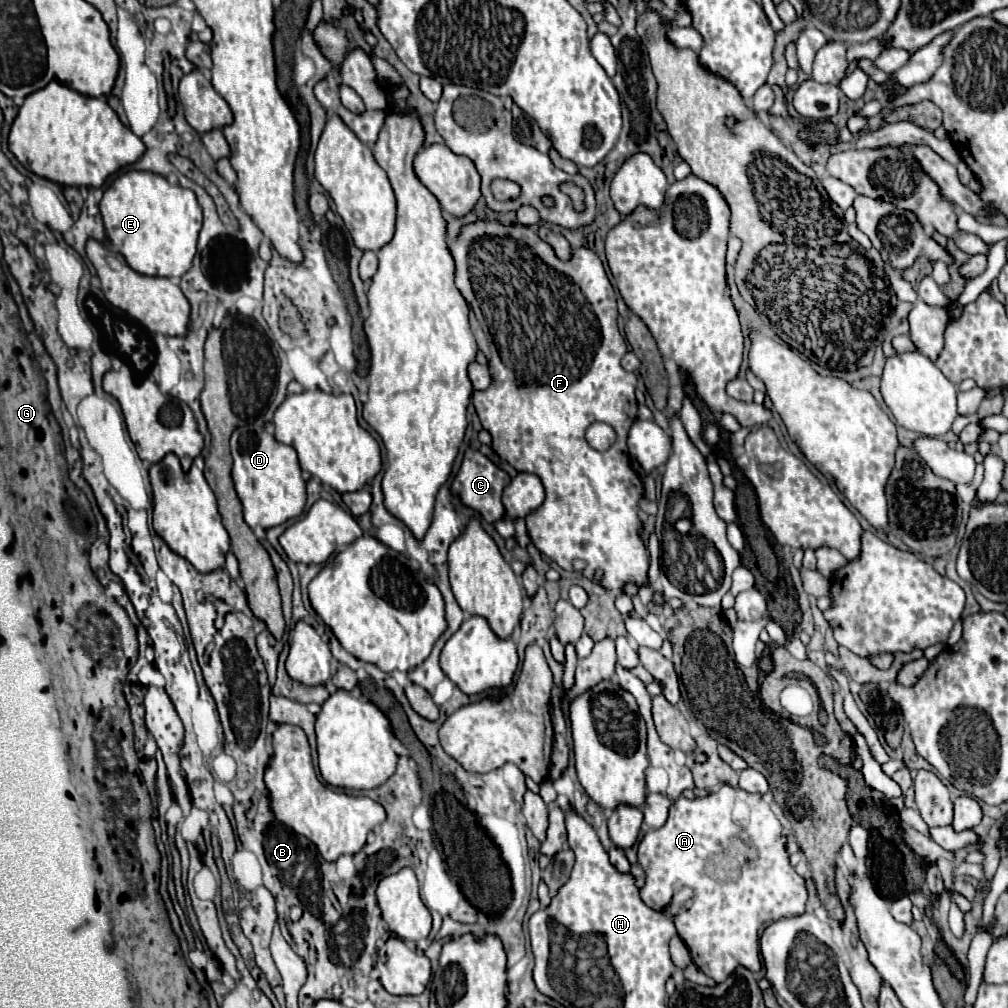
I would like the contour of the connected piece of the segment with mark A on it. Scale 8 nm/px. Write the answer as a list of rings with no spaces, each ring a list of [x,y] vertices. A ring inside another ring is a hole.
[[[722,784],[716,792],[704,796],[704,798],[688,800],[688,798],[680,796],[670,806],[670,814],[668,814],[666,824],[658,830],[646,832],[638,844],[638,864],[646,872],[646,882],[640,888],[640,896],[648,906],[660,910],[662,906],[668,904],[668,898],[672,898],[672,894],[684,886],[698,890],[692,906],[688,910],[684,910],[682,914],[678,914],[674,918],[674,924],[676,924],[678,936],[684,940],[684,944],[688,946],[688,950],[692,954],[692,962],[706,976],[710,976],[716,982],[726,980],[736,970],[736,966],[746,966],[748,970],[758,972],[762,966],[760,952],[756,948],[758,930],[764,928],[766,924],[770,924],[772,920],[778,920],[782,916],[798,916],[806,910],[806,898],[808,898],[806,886],[804,886],[802,876],[798,876],[796,870],[788,862],[788,852],[784,848],[786,838],[780,832],[782,832],[780,820],[770,810],[770,806],[762,800],[760,794],[750,794],[750,792],[744,792],[740,788],[732,788],[728,784]],[[740,834],[748,836],[748,840],[756,848],[756,858],[746,860],[742,864],[738,880],[734,880],[734,882],[712,880],[704,872],[706,860],[710,856],[722,854],[730,846],[730,842],[734,838],[738,838]]]

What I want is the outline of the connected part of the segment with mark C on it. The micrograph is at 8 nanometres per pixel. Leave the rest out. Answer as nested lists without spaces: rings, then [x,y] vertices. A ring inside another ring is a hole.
[[[468,450],[464,454],[460,472],[456,474],[456,478],[452,482],[452,492],[458,494],[466,506],[474,508],[486,522],[496,522],[496,520],[500,520],[504,516],[502,490],[506,488],[508,482],[510,482],[510,476],[504,470],[500,470],[494,462],[490,462],[478,450]]]

